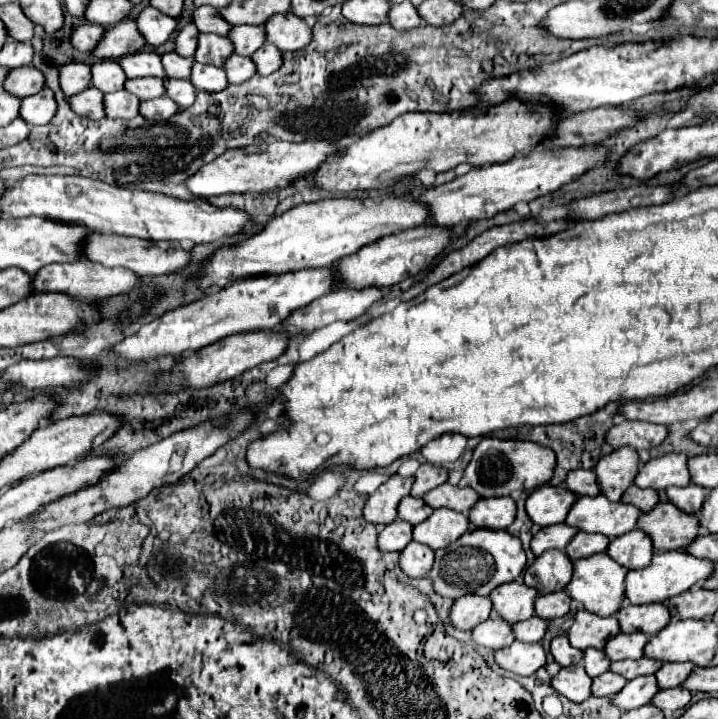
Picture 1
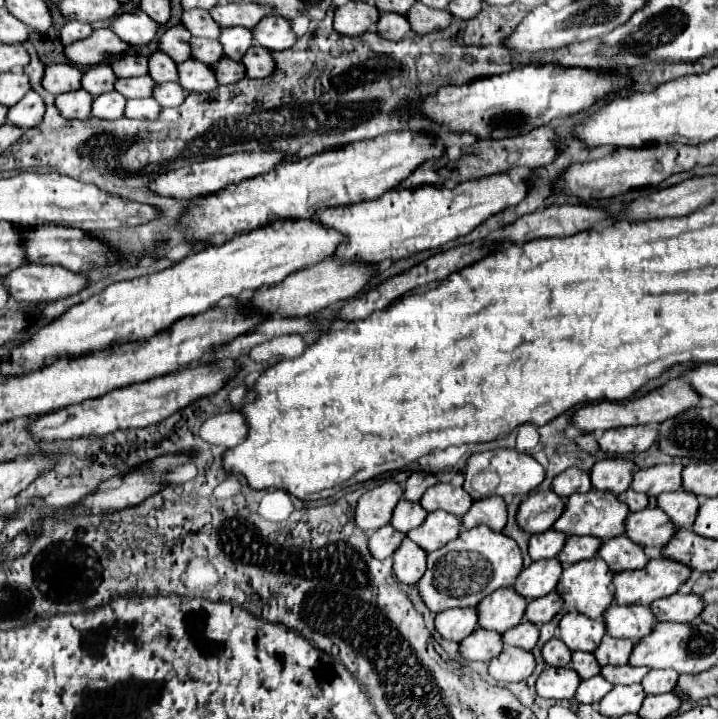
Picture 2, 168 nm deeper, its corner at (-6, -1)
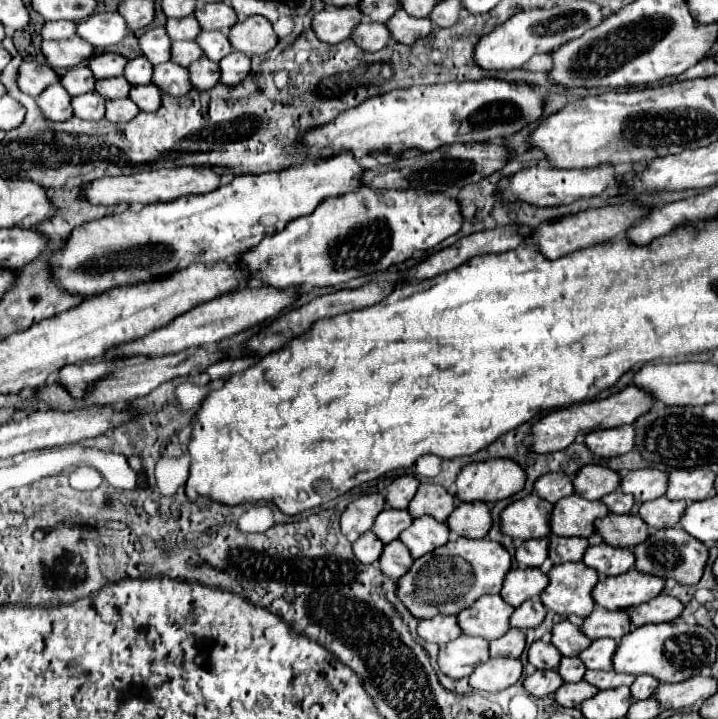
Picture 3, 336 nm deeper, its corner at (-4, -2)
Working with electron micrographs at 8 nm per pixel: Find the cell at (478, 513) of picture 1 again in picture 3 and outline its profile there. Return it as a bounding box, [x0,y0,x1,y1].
[448,502,494,538]

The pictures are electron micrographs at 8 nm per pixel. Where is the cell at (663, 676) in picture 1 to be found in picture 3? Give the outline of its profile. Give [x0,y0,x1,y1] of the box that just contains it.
[630,676,660,700]

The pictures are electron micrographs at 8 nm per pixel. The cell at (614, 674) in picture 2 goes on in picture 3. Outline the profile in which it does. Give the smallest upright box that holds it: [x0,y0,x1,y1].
[586,670,636,690]

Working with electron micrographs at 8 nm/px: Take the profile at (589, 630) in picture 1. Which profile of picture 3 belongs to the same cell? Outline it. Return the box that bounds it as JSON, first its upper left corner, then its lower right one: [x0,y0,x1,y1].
[552,620,590,656]

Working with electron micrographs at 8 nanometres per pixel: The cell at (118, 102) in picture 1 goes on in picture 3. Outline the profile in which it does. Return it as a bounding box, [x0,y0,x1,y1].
[72,92,106,120]

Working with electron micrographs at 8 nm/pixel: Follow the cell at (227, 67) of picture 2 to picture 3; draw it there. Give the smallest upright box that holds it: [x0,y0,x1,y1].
[190,58,220,90]

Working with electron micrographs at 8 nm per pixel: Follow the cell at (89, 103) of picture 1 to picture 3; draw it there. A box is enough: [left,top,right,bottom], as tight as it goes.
[36,84,74,122]

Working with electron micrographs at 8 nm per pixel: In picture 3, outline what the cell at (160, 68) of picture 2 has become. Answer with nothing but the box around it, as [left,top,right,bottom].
[126,56,154,86]

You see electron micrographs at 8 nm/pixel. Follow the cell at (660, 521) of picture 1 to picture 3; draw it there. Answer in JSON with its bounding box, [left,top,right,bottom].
[596,514,650,548]

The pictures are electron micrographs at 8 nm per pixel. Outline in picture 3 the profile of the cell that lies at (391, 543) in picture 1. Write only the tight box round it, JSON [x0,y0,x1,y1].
[352,532,384,564]

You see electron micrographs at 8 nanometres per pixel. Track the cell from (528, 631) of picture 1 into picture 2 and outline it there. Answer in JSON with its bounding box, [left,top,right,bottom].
[502,621,538,651]

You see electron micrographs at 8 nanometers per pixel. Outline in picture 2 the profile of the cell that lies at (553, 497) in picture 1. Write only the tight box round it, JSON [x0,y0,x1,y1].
[516,491,564,535]

